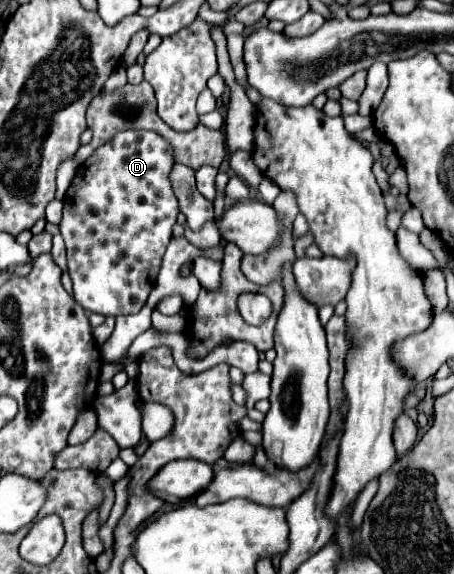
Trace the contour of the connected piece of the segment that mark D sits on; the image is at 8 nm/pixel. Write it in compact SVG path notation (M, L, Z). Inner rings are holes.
M123 131L101 145L77 171L65 195L59 231L67 245L67 265L73 279L73 297L87 313L105 317L137 313L157 279L161 259L177 221L179 205L169 183L173 149L153 131Z

